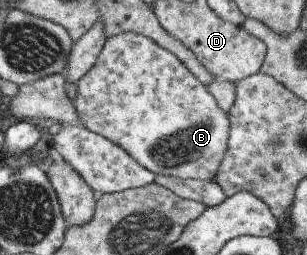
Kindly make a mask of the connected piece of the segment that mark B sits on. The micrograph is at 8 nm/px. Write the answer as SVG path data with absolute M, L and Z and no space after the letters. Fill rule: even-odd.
M130 32L106 38L96 61L75 85L72 102L79 124L121 147L150 173L202 181L214 177L226 151L229 119L205 85L150 38Z

